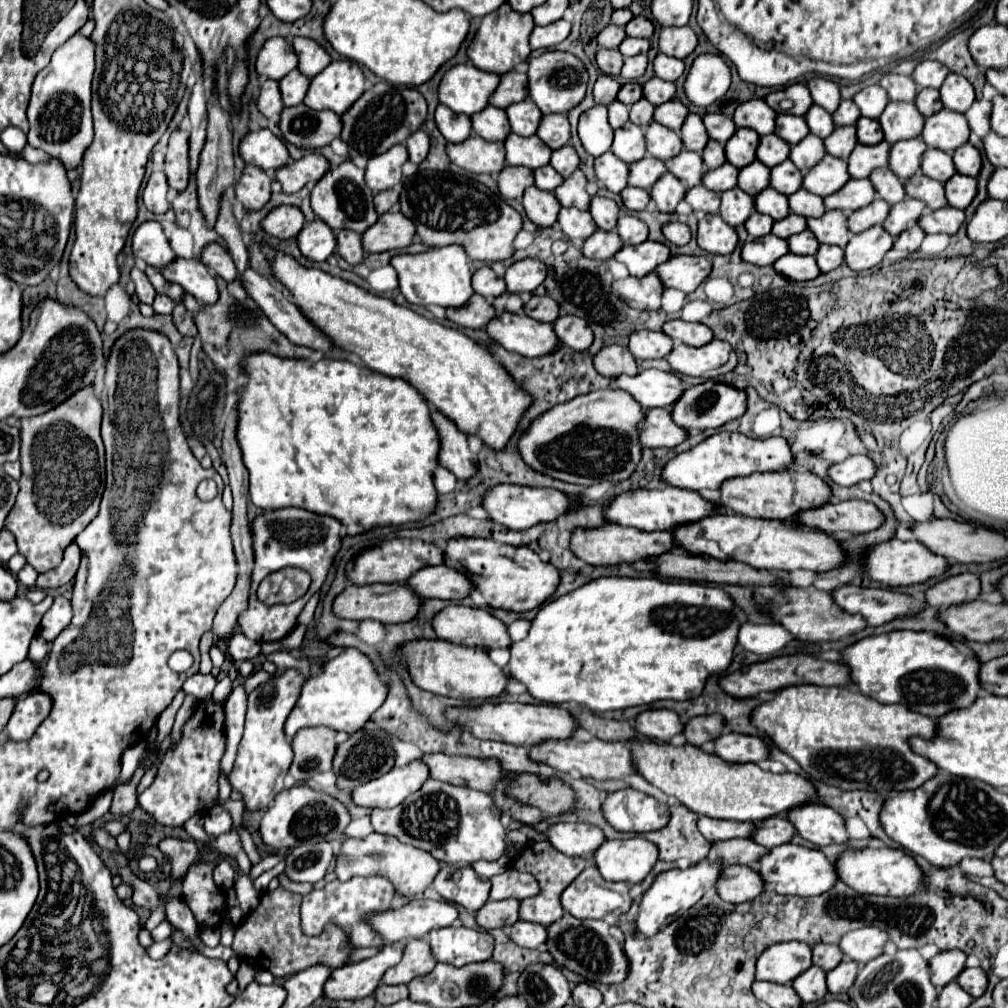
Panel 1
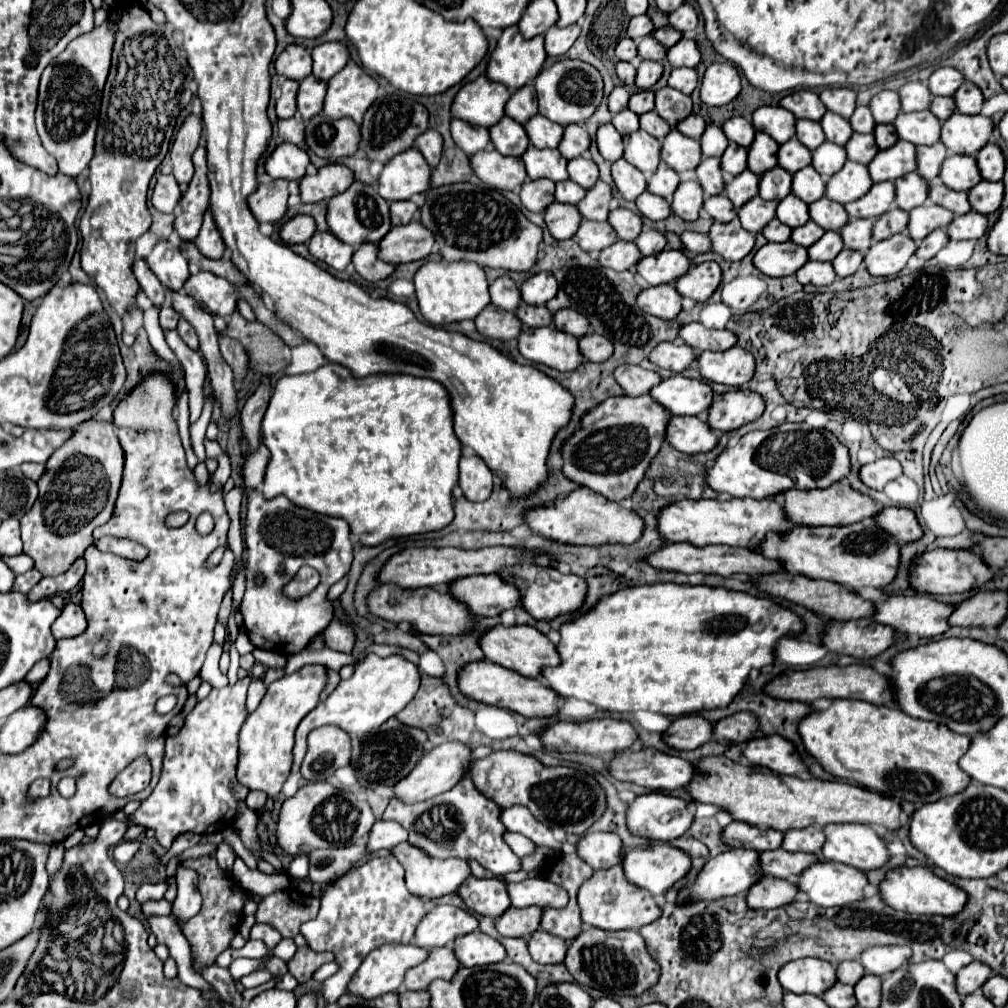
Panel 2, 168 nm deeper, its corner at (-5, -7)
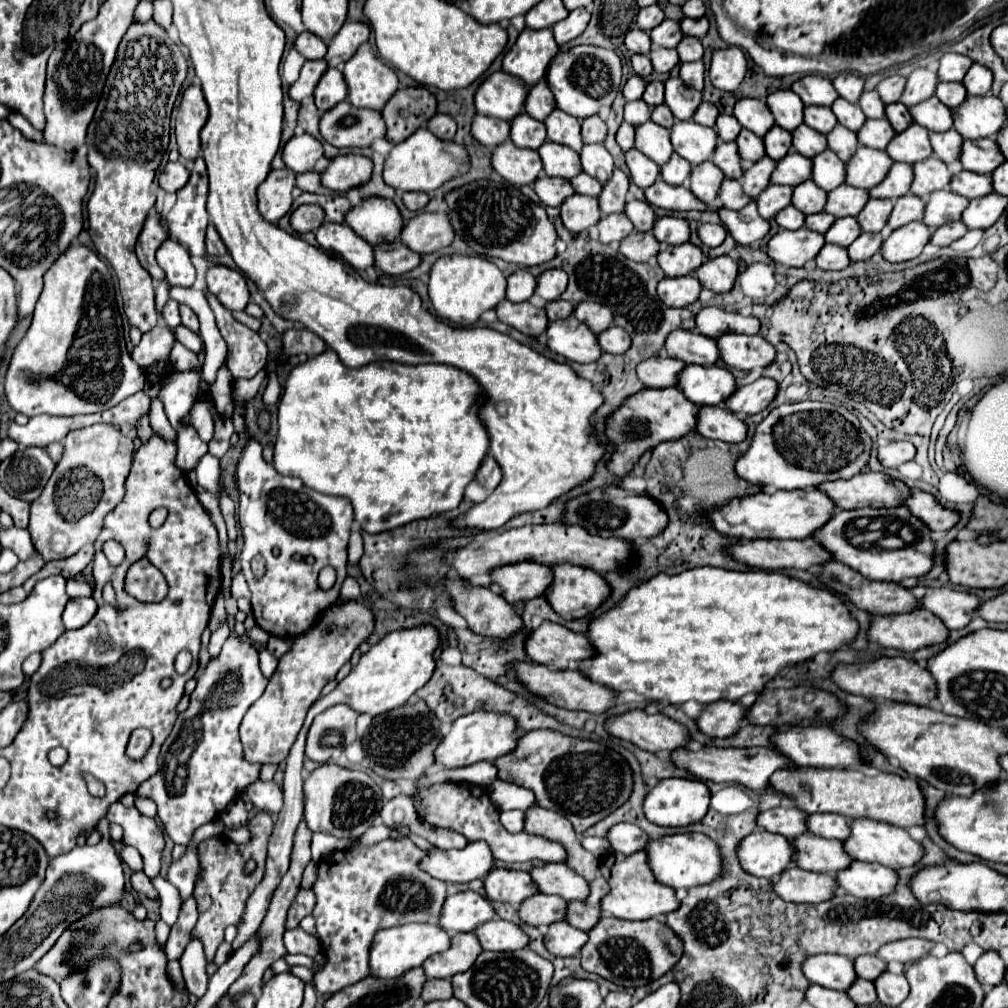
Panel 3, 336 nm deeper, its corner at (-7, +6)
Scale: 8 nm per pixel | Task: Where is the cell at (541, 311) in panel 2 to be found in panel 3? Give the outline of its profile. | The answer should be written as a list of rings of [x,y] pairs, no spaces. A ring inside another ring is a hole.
[[[561,299],[551,301],[551,303],[547,303],[547,307],[545,307],[549,321],[565,319],[565,317],[569,317],[569,315],[573,313],[573,309],[575,309],[575,305],[573,305],[573,303],[569,303],[569,301],[561,301]]]

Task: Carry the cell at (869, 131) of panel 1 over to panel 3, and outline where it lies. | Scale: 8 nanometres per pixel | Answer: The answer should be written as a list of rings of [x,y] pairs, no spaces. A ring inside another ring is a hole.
[[[901,103],[887,105],[887,117],[889,117],[889,121],[897,133],[905,131],[913,123],[913,117],[909,117],[909,109]]]

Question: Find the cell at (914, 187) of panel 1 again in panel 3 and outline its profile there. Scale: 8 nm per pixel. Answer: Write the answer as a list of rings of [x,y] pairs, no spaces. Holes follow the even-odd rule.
[[[961,171],[959,175],[955,175],[951,179],[951,191],[959,193],[967,199],[983,197],[983,195],[989,195],[993,191],[993,179],[991,179],[991,175]]]

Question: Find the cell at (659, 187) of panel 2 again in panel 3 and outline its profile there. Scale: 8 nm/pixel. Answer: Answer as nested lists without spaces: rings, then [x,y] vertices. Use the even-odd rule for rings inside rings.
[[[673,153],[673,157],[669,159],[669,163],[665,163],[661,167],[661,179],[669,185],[683,185],[685,179],[691,173],[691,165],[689,161],[685,161],[683,157],[679,157],[677,153]]]

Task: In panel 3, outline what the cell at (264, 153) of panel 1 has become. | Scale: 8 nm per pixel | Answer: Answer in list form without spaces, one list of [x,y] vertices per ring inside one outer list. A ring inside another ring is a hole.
[[[309,133],[291,137],[283,149],[283,161],[295,173],[313,171],[315,163],[321,157],[323,157],[323,145]]]

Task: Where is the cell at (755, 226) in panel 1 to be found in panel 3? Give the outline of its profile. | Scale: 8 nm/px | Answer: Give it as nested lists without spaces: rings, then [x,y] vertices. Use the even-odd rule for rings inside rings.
[[[793,205],[779,211],[775,219],[781,229],[801,229],[805,225],[805,215],[799,209],[795,209]]]

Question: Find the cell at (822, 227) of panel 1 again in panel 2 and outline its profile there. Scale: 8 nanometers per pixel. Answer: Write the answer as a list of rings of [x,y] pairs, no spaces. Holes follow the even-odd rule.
[[[849,220],[841,230],[841,238],[843,238],[843,244],[851,250],[857,250],[861,254],[865,254],[869,250],[869,240],[871,240],[871,226],[873,222],[871,220]]]

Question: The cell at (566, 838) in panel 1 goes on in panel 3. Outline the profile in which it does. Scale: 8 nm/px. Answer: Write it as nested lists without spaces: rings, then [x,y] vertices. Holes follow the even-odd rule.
[[[619,823],[611,827],[607,839],[611,841],[611,849],[623,855],[645,851],[645,845],[651,841],[651,837],[633,823]]]

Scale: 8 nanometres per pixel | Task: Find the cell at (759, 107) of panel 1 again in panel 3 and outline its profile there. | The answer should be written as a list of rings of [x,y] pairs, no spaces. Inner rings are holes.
[[[791,89],[775,91],[767,97],[767,105],[773,111],[775,123],[787,131],[795,131],[803,123],[803,101]]]

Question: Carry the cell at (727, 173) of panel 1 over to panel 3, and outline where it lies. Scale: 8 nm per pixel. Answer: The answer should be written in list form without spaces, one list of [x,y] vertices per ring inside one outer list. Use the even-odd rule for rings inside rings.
[[[763,157],[759,159],[749,171],[745,171],[745,177],[743,177],[743,189],[749,197],[759,197],[761,191],[765,191],[765,187],[769,187],[769,179],[771,179],[771,173],[775,169],[775,161],[771,157]]]

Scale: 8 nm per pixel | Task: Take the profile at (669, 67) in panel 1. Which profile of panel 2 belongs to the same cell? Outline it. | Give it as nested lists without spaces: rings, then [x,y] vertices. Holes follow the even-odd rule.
[[[673,68],[669,74],[669,86],[681,90],[683,94],[691,94],[697,86],[697,72],[693,68]]]

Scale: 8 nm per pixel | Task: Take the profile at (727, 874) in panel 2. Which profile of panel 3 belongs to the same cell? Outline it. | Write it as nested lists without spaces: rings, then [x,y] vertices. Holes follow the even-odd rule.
[[[757,829],[739,845],[739,859],[747,873],[773,879],[783,873],[795,857],[793,843],[777,833]]]

